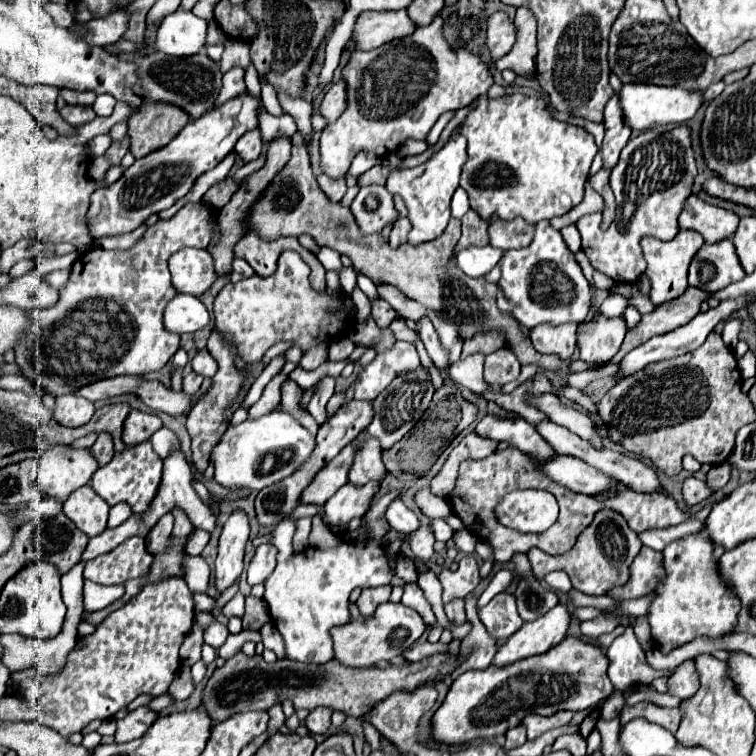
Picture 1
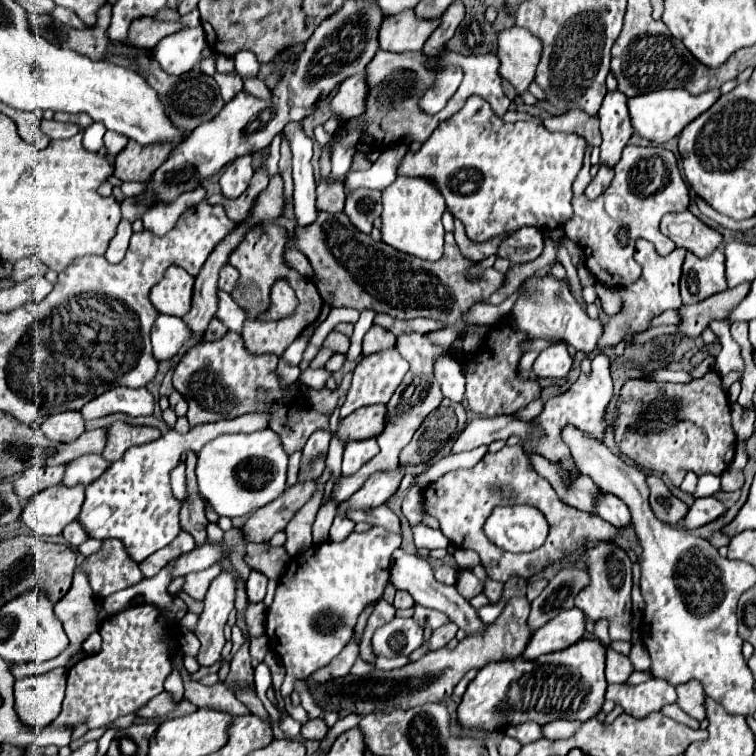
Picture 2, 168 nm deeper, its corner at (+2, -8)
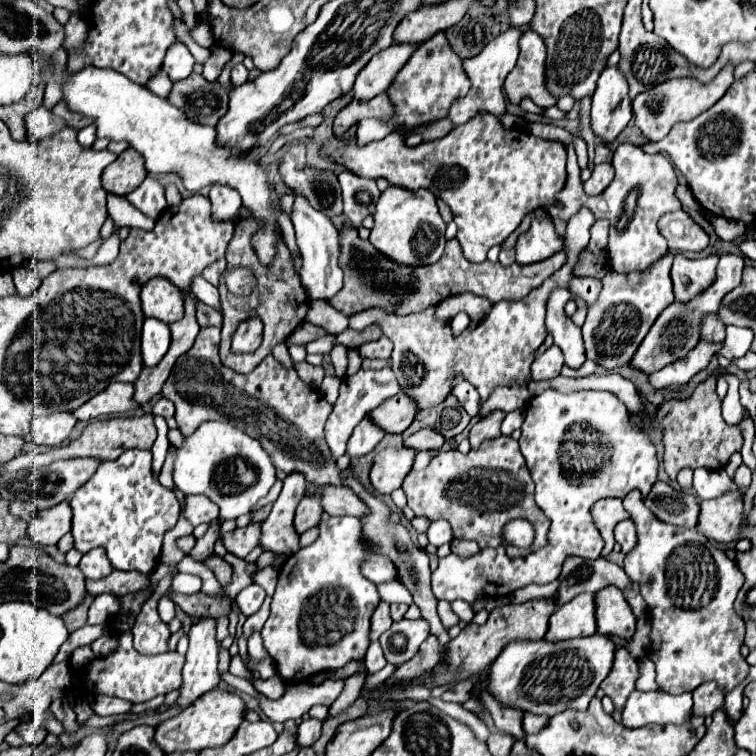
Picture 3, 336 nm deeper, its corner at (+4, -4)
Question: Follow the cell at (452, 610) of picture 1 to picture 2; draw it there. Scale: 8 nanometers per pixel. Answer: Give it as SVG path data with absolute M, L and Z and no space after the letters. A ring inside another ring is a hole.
M448 623L448 625L432 631L432 637L428 641L428 651L436 651L436 649L446 647L446 643L456 635L456 631L458 631L458 627L454 623Z

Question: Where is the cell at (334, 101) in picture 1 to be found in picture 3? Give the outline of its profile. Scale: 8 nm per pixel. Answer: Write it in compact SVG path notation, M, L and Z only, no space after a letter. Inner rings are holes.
M390 45L388 49L376 53L376 57L372 57L372 61L368 61L368 65L358 73L356 81L354 81L354 99L356 101L368 101L384 91L388 91L388 87L392 85L392 81L396 79L398 71L404 67L404 63L410 59L412 51L416 49L416 45Z

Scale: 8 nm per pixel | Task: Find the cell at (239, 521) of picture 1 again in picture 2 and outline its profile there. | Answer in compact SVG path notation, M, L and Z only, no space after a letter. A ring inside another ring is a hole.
M220 573L204 599L204 611L194 627L194 635L200 641L196 661L200 667L210 667L220 659L220 651L226 643L224 625L228 613L234 609L234 579L230 573Z

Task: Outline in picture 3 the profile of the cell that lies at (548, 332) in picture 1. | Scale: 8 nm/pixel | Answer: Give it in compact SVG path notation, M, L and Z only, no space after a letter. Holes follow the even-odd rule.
M552 345L540 357L534 359L534 363L532 363L532 379L534 381L552 379L552 377L560 375L562 365L564 365L564 355L560 353L558 345Z

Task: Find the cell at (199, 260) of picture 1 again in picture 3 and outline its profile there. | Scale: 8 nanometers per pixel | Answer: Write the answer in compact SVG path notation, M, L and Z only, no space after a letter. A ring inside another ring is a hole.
M154 277L142 285L142 311L164 323L174 323L184 315L184 295L166 277Z

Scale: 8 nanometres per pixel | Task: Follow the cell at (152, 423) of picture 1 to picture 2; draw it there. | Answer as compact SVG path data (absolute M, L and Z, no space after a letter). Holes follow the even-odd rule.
M116 421L106 431L106 447L102 451L102 457L108 463L114 463L124 455L128 447L144 445L158 437L160 437L160 431L154 427L136 427L136 425Z

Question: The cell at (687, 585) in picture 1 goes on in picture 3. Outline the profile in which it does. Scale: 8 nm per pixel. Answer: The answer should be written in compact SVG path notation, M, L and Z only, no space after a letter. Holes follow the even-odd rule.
M632 491L622 501L638 533L636 549L632 549L632 553L624 559L624 571L632 581L640 583L640 593L648 605L652 619L652 645L648 649L648 657L656 665L656 683L662 691L678 695L692 691L704 681L716 681L724 693L730 693L748 677L750 671L750 665L740 655L740 647L744 643L744 621L734 611L734 599L744 585L744 573L740 573L738 565L704 535L656 521L640 493Z

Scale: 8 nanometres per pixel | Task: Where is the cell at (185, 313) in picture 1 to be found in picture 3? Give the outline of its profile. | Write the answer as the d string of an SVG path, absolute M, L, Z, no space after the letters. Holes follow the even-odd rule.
M148 317L142 329L142 363L150 367L160 363L160 359L168 351L170 341L170 327L162 321L156 321L154 317Z

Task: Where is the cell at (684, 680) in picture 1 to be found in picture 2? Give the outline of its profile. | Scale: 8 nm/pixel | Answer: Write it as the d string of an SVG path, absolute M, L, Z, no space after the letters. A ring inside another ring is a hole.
M688 681L686 685L680 685L676 693L678 693L678 705L682 711L686 711L696 721L706 719L706 707L704 707L706 693L698 681Z

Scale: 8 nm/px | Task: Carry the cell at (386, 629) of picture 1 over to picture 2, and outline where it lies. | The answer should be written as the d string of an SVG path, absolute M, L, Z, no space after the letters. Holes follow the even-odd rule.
M396 617L394 621L390 621L390 625L376 629L372 645L376 655L398 657L416 651L422 645L422 641L424 641L422 627L414 619Z

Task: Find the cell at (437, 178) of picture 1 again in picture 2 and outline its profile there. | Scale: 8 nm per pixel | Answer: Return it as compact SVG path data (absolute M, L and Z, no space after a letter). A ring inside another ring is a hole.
M398 177L390 187L382 191L382 241L402 253L426 259L426 261L438 261L444 253L444 227L442 227L442 215L446 211L444 197L422 179L412 177Z

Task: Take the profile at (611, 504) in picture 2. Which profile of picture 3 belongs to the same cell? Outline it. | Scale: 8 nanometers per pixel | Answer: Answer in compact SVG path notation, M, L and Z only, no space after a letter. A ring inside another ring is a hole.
M620 521L620 525L616 525L616 529L614 529L614 537L622 545L622 553L628 553L636 545L634 523L632 521Z

